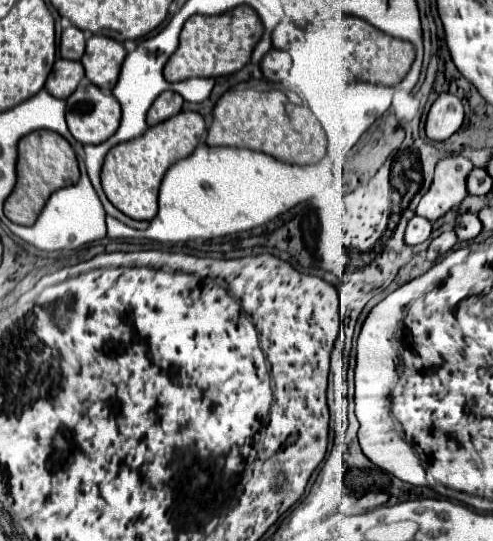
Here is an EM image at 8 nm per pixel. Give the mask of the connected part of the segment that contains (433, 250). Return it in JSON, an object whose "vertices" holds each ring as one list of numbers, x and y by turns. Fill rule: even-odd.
{"vertices":[[442,232,438,238,434,238,430,242,430,246,428,246,428,260,430,262,436,262,446,252,450,252,456,244,458,244,458,238,456,238,454,232]]}

